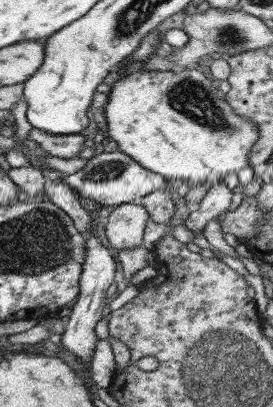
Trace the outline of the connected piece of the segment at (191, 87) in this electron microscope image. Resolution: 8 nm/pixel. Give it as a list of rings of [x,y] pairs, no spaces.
[[[196,66],[185,67],[178,70],[167,70],[167,71],[139,71],[129,73],[123,76],[119,81],[115,81],[111,87],[111,91],[108,93],[108,98],[103,109],[103,113],[106,121],[106,130],[109,139],[115,141],[118,145],[118,150],[125,155],[131,157],[135,163],[139,163],[141,167],[151,171],[151,173],[157,173],[161,175],[163,179],[167,179],[169,182],[177,179],[183,181],[183,183],[189,184],[189,186],[195,185],[207,185],[207,187],[213,187],[217,183],[223,182],[223,177],[227,173],[235,173],[243,167],[249,165],[247,155],[249,155],[249,149],[253,147],[253,143],[257,141],[257,124],[253,120],[245,116],[239,116],[233,112],[233,108],[225,102],[225,98],[217,87],[217,83],[214,83],[212,79],[205,77],[201,69]]]

